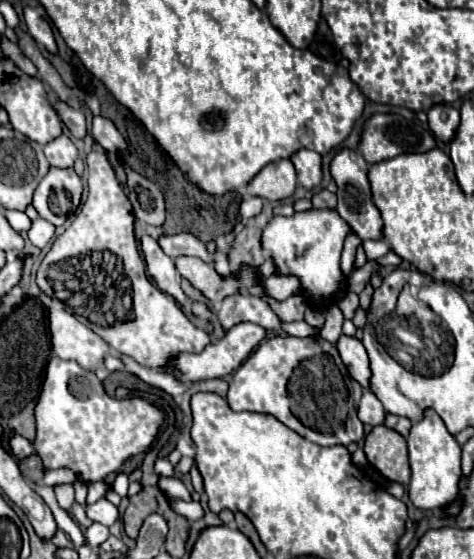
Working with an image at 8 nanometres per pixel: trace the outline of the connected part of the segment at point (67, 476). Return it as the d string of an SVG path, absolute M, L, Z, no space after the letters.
M51 470L45 474L45 484L55 488L59 484L73 484L77 480L77 476L71 472L71 470Z

